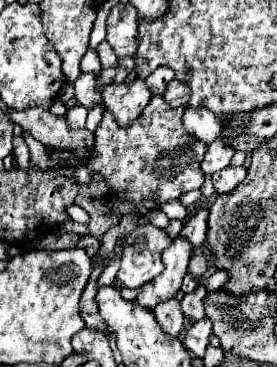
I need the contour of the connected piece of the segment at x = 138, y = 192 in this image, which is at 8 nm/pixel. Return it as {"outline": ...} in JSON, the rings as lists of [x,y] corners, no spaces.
{"outline":[[[159,95],[151,97],[141,117],[129,127],[119,127],[113,121],[113,115],[105,111],[103,121],[95,131],[95,149],[87,163],[93,183],[89,187],[81,187],[75,201],[75,205],[83,207],[91,215],[87,225],[89,235],[101,239],[109,227],[119,223],[121,215],[147,215],[161,203],[177,199],[181,193],[203,185],[201,161],[207,145],[185,131],[181,115],[183,107],[173,109]]]}

